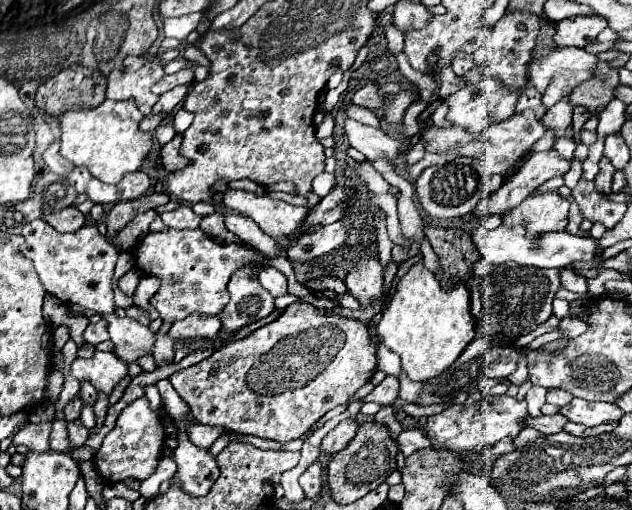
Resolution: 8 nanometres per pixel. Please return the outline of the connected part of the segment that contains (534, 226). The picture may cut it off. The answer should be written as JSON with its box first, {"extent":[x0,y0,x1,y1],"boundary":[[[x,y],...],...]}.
{"extent":[503,192,569,240],"boundary":[[[557,192],[531,194],[519,206],[503,214],[503,224],[525,224],[525,232],[531,240],[543,236],[545,232],[561,232],[567,226],[569,202]]]}

